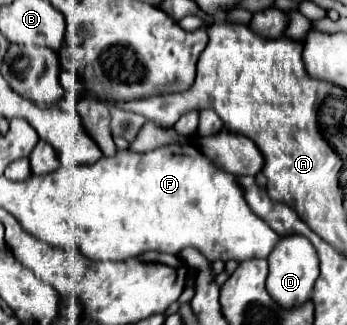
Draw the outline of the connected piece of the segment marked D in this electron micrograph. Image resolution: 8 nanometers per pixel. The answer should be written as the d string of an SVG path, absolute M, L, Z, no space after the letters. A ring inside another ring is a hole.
M302 235L280 237L278 245L268 257L268 265L270 265L270 273L266 279L266 289L276 303L280 303L282 307L294 307L310 299L314 279L318 279L320 269L318 269L318 255L314 251L314 245L306 237Z

